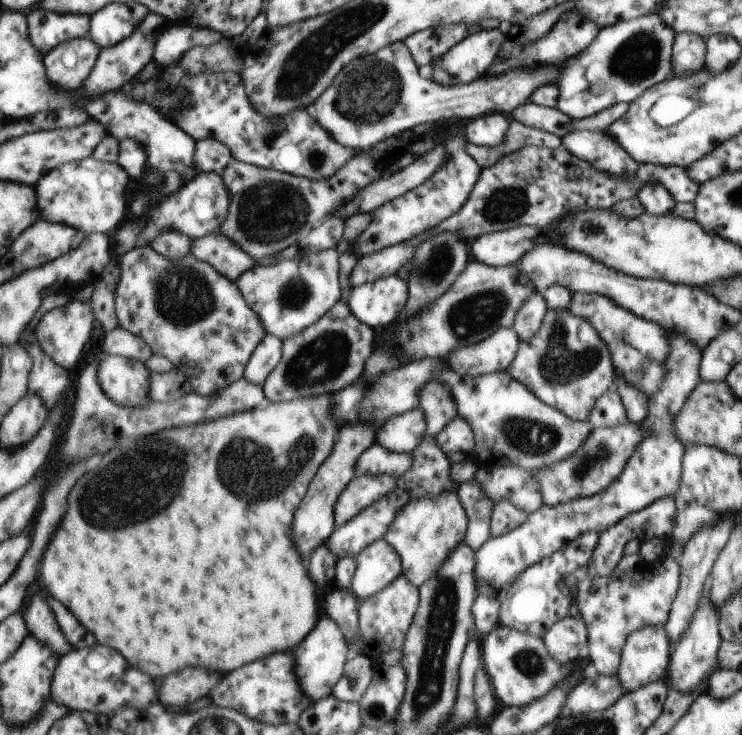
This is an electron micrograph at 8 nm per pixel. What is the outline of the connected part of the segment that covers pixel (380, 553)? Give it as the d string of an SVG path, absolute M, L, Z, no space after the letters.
M386 539L368 545L355 562L350 591L359 601L384 590L403 574L402 557Z

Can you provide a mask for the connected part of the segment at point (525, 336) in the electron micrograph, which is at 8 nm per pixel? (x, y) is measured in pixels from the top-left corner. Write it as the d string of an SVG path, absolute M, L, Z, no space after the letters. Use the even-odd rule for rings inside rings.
M537 290L535 296L529 299L519 310L512 329L516 331L523 342L528 342L540 330L546 313L547 301L543 297L543 293Z

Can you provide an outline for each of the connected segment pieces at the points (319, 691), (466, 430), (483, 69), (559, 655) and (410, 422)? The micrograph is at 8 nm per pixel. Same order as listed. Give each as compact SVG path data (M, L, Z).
M325 616L306 638L306 642L302 646L296 646L296 650L293 652L296 678L299 679L304 694L307 694L312 702L332 695L344 665L350 658L349 645L346 644L346 638L344 638L342 630L338 628L338 624L332 618Z
M457 416L439 435L439 446L452 463L463 462L474 457L474 429L463 418Z
M487 26L482 32L468 34L440 60L432 62L432 80L448 87L478 81L489 72L491 66L495 65L505 40L506 35L496 26Z
M569 616L554 626L542 637L548 654L552 654L556 662L572 662L587 654L588 634L583 619Z
M408 410L384 422L378 432L380 446L398 454L411 454L427 434L427 419L423 410Z

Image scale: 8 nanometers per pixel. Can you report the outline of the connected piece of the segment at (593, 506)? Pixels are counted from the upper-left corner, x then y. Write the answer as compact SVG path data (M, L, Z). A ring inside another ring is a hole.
M668 334L668 338L672 338L672 352L667 362L667 378L660 390L656 390L656 394L647 398L648 414L639 422L640 426L644 426L644 434L648 436L644 438L644 442L640 442L622 476L602 493L580 497L556 506L542 506L540 510L529 514L527 521L511 533L489 536L482 548L475 550L477 588L479 582L488 582L488 586L496 586L496 590L503 592L524 570L530 569L546 557L551 557L584 533L591 533L592 530L601 533L608 530L624 517L646 509L661 498L672 498L679 492L686 450L683 442L676 436L675 418L690 400L696 384L700 382L700 348L684 334Z

